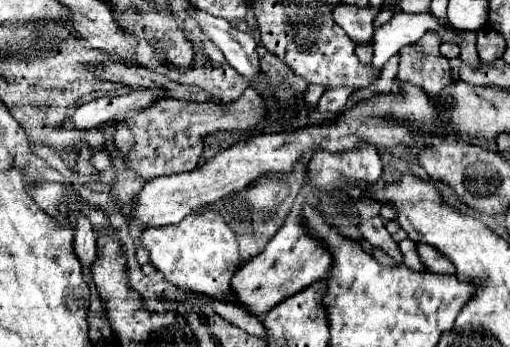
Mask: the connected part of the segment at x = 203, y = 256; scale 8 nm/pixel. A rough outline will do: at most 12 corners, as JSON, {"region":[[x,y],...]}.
{"region":[[219,213],[147,227],[141,241],[169,283],[235,303],[243,265]]}

